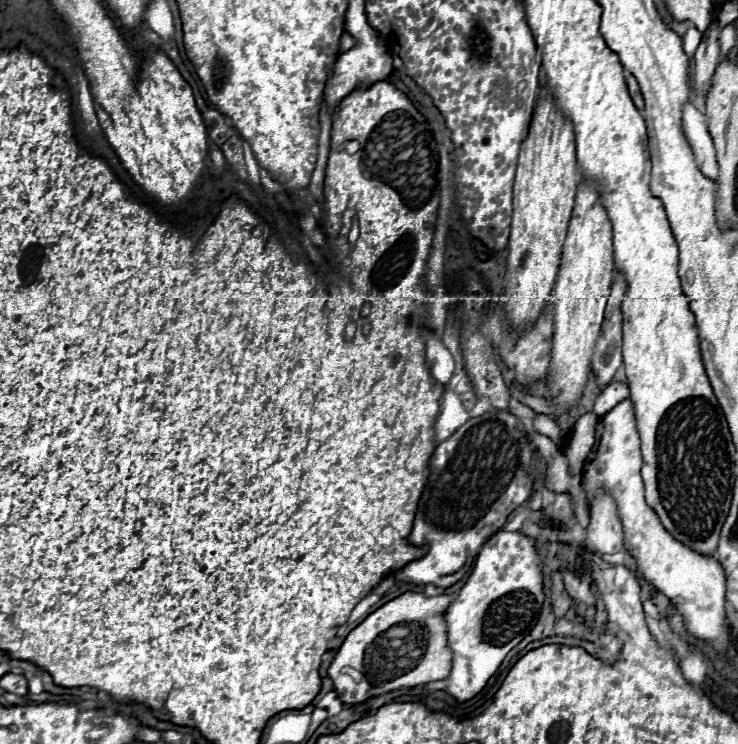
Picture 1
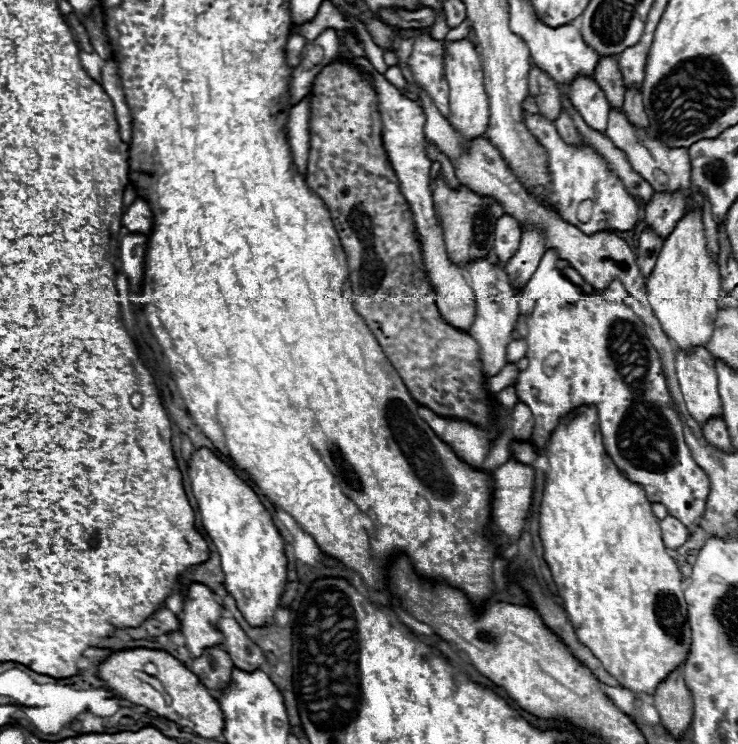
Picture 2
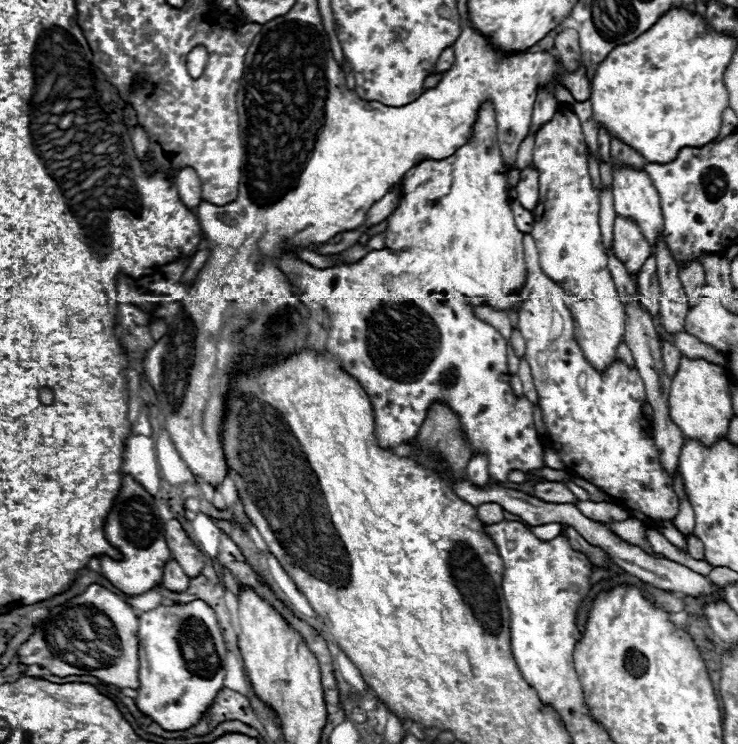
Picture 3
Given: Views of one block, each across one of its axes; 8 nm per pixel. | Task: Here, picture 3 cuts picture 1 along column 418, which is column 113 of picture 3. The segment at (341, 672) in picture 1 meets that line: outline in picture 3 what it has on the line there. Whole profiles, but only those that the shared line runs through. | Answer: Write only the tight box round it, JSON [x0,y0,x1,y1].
[18,584,138,688]

